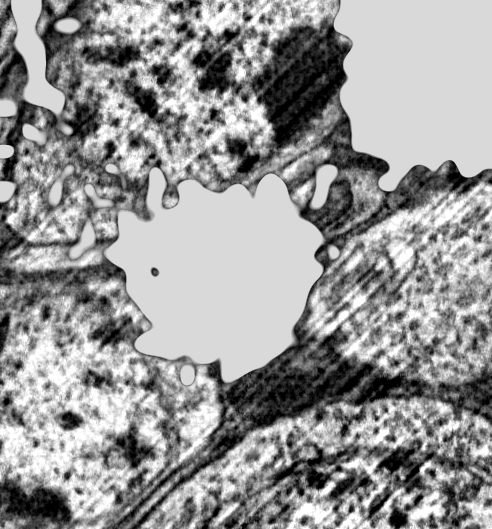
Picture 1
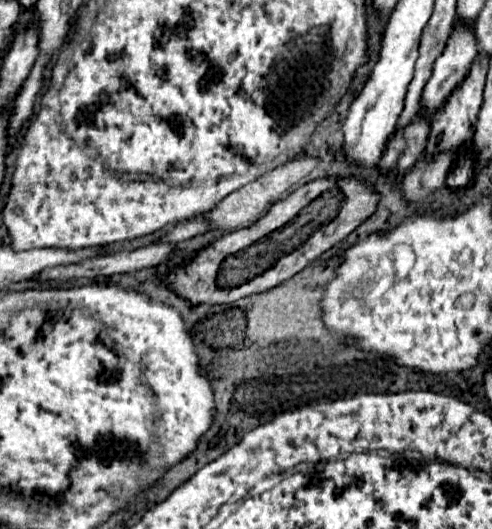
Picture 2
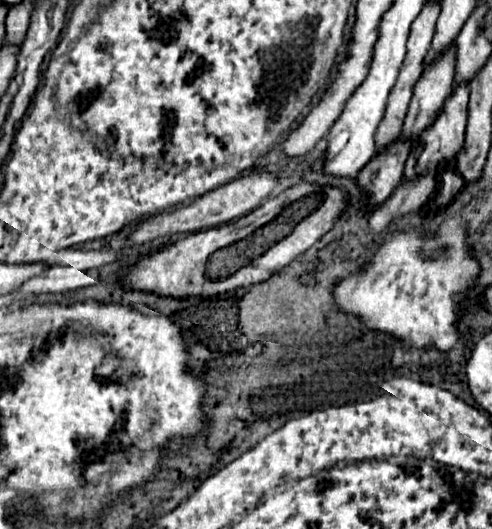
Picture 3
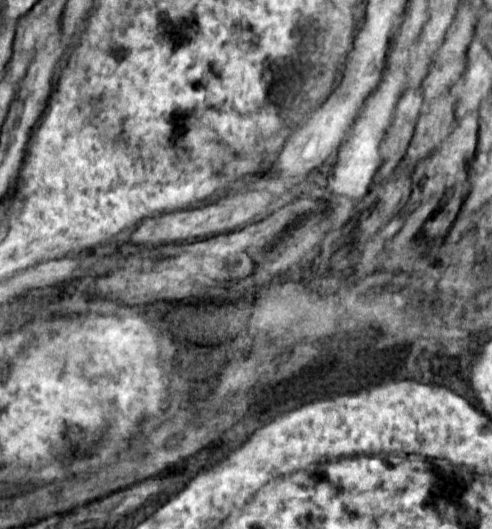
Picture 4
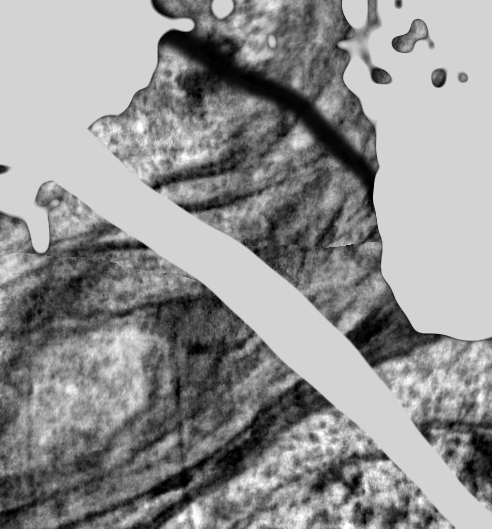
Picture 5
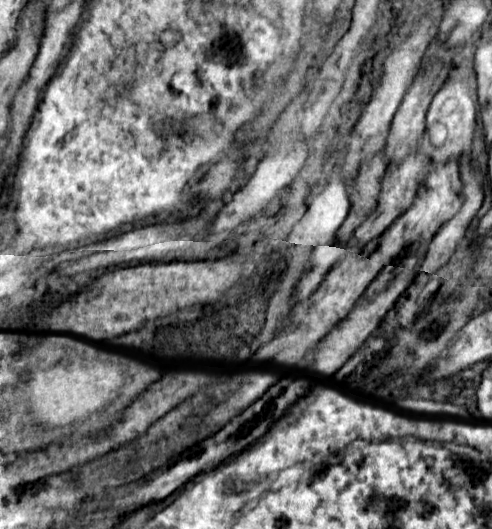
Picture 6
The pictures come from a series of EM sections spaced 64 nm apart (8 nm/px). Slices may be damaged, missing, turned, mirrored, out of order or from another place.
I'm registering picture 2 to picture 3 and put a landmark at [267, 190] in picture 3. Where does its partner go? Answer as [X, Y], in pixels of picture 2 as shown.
[278, 196]

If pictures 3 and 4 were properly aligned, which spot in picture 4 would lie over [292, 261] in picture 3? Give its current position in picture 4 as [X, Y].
[303, 267]

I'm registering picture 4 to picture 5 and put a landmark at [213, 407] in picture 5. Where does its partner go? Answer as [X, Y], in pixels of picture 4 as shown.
[205, 400]

